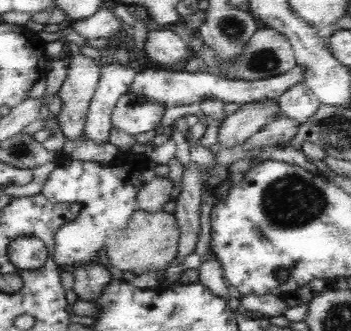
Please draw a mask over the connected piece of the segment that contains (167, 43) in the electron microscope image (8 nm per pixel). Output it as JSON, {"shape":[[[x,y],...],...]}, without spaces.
{"shape":[[[155,27],[145,35],[145,50],[142,55],[158,62],[167,70],[181,71],[183,67],[176,69],[176,64],[183,64],[189,59],[187,46],[177,34],[165,27]]]}

